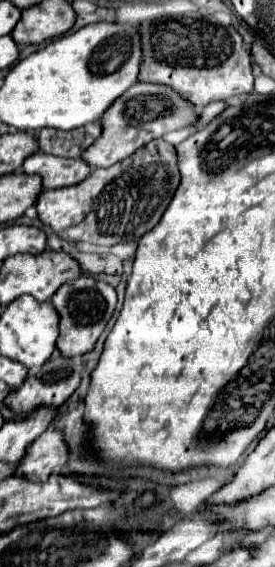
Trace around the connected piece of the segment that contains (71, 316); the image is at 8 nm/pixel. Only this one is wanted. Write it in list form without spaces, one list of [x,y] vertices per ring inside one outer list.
[[[79,276],[67,284],[63,284],[51,298],[57,314],[59,314],[59,338],[57,338],[57,350],[63,358],[75,358],[91,352],[95,348],[97,338],[105,330],[107,322],[113,316],[117,294],[115,290],[105,284],[97,282],[91,276]]]

